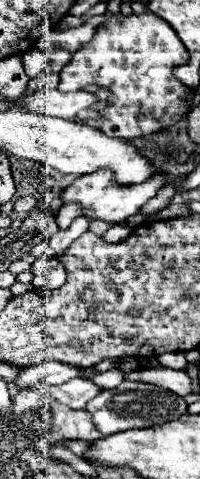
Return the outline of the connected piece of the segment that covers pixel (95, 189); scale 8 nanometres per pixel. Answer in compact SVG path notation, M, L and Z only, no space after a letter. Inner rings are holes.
M104 169L104 171L96 171L92 175L76 177L66 189L62 189L60 199L62 199L62 205L76 203L80 207L82 215L88 219L100 219L100 221L116 225L116 223L122 223L126 217L138 213L138 209L158 193L158 189L164 185L164 181L166 181L166 173L156 173L144 183L138 183L132 187L122 187L114 181L114 175Z

